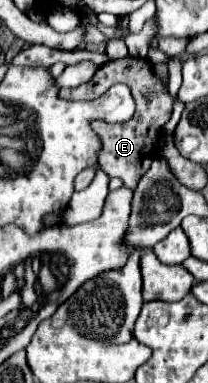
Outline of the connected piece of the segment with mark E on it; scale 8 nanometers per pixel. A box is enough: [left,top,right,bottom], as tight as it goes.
[60,57,174,191]

